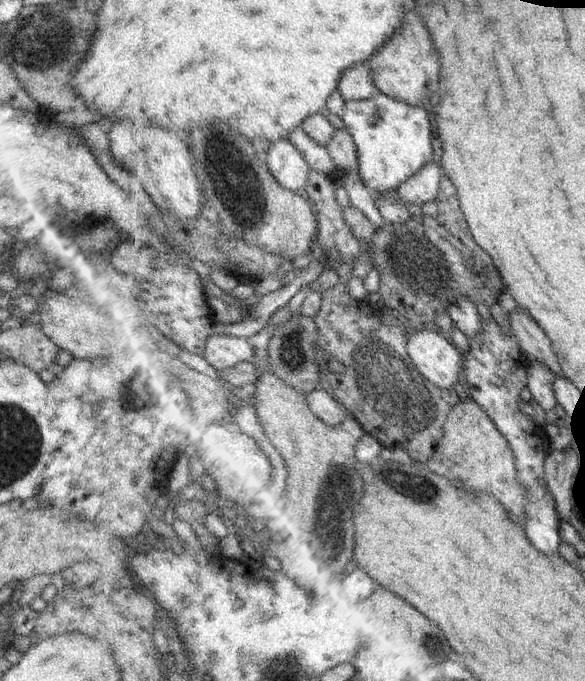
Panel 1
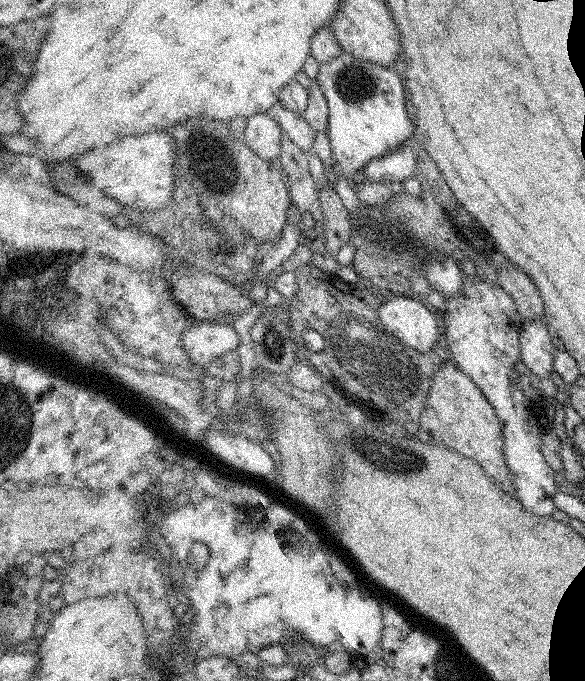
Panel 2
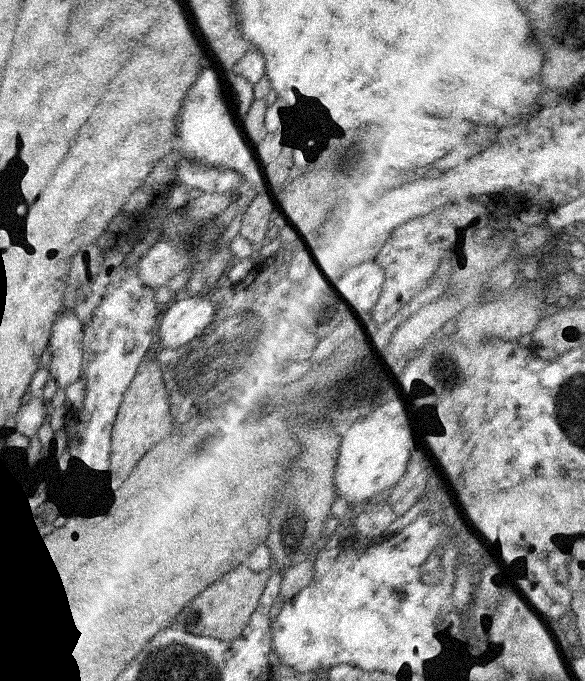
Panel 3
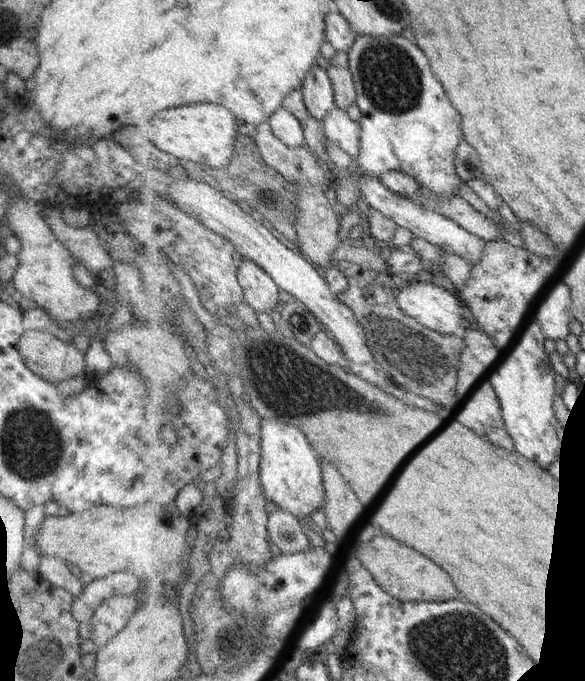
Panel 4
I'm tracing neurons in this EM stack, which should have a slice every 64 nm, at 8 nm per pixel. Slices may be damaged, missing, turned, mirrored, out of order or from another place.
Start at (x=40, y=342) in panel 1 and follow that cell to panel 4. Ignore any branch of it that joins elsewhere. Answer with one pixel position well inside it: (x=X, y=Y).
(x=40, y=355)

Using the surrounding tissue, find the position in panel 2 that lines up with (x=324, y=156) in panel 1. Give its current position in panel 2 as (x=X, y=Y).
(x=299, y=125)

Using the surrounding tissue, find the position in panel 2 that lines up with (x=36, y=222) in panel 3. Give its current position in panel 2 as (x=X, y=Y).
(x=552, y=228)

